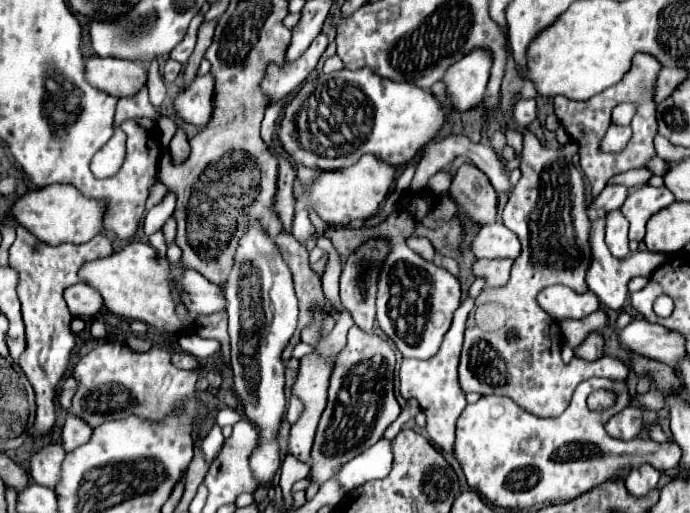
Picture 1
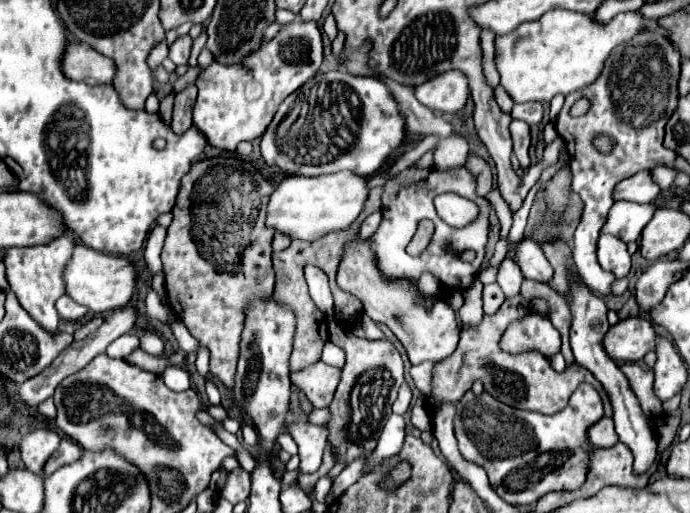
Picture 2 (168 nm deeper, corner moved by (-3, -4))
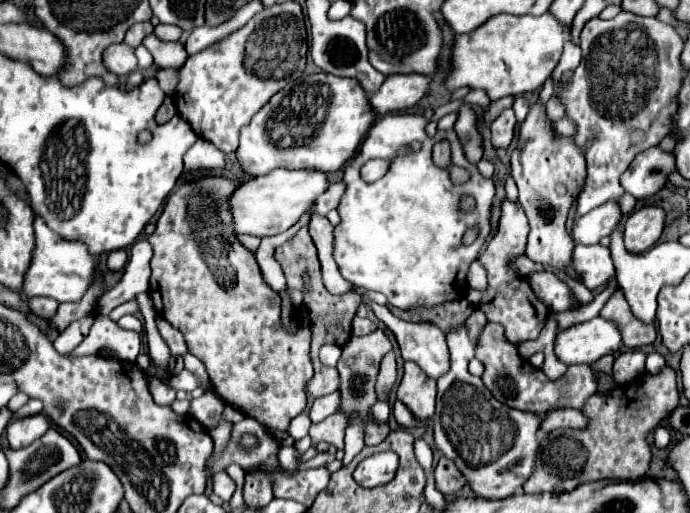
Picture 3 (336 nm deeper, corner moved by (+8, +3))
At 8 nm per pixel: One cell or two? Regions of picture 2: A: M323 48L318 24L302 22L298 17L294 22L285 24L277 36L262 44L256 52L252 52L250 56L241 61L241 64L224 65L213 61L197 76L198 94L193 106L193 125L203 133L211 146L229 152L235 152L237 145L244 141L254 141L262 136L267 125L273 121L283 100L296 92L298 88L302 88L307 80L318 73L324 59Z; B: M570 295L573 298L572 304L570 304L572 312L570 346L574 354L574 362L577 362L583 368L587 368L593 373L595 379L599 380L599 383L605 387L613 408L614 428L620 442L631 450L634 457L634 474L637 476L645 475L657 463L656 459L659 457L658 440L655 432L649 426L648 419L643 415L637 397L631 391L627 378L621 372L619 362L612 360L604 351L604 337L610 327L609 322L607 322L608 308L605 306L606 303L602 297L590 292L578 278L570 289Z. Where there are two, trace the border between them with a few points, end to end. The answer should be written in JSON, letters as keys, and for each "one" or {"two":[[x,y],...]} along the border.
{"A":"one","B":"one"}

